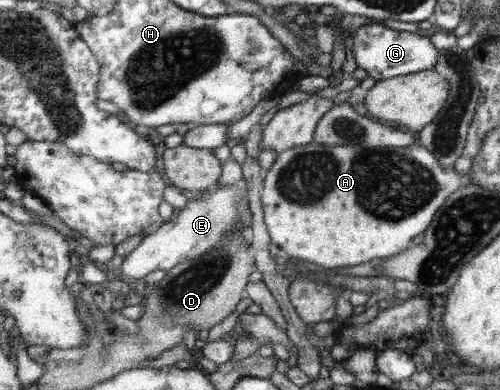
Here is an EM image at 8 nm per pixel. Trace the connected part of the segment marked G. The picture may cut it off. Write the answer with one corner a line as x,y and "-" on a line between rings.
374,21
356,31
347,33
352,39
353,55
358,67
365,69
375,81
397,75
408,75
428,69
435,69
439,50
423,32
395,31

